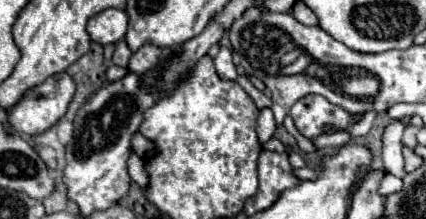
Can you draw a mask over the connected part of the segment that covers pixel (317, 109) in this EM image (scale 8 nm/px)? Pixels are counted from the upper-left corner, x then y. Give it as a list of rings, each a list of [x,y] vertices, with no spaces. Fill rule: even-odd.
[[[310,94],[310,96],[304,96],[302,100],[298,100],[292,106],[290,116],[294,118],[298,132],[310,140],[324,132],[324,124],[334,124],[336,128],[344,130],[350,124],[360,120],[360,116],[348,114],[340,106],[334,106],[326,98],[316,96],[316,94]]]

